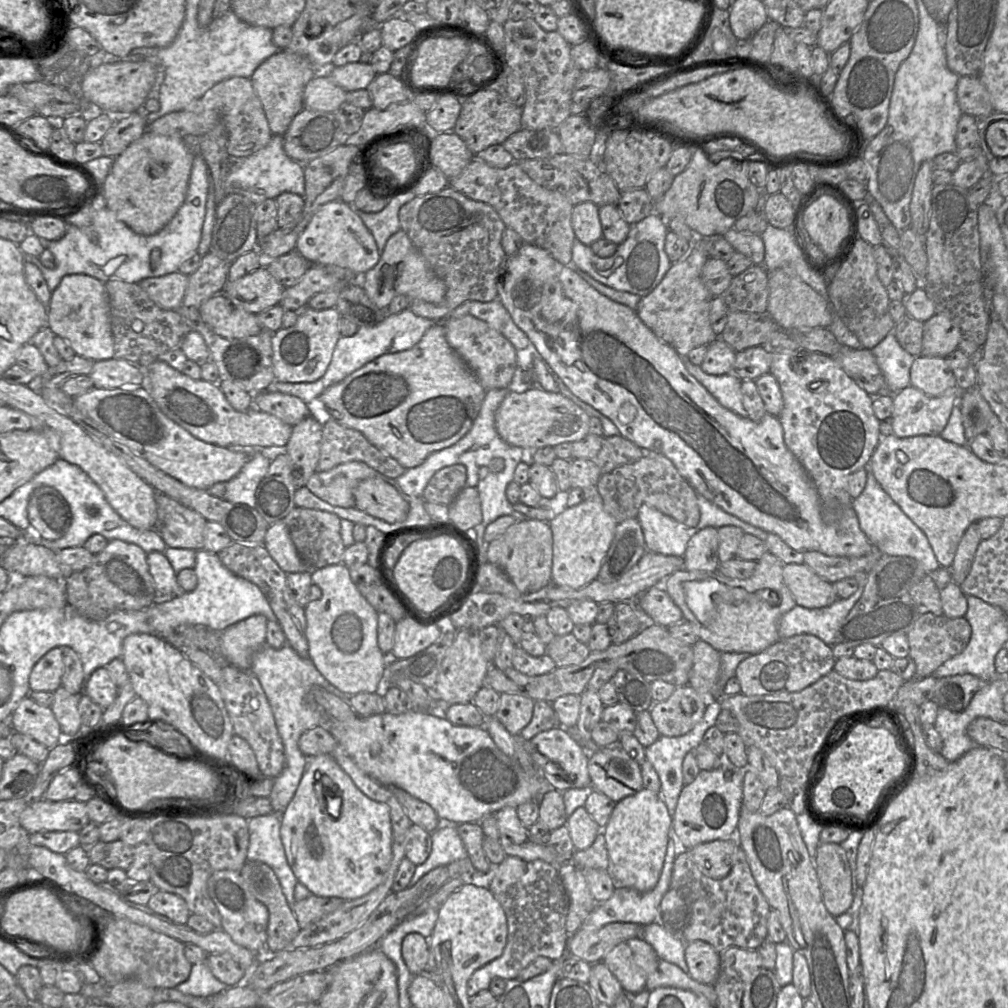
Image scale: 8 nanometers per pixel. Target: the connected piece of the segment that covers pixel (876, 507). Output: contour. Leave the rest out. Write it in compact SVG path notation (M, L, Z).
M867 465L867 482L864 490L852 501L859 526L874 549L880 555L907 556L920 562L927 573L937 570L940 565L923 531L902 511L890 495L881 487Z

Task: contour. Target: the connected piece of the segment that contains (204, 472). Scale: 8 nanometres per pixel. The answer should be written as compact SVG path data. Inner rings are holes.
M94 387L75 397L74 404L116 440L156 468L192 488L207 490L216 483L226 483L240 472L253 453L253 450L216 446L194 437L163 413L144 387Z

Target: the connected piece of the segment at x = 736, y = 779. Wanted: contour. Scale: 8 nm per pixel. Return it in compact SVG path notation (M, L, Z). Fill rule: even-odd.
M725 762L716 769L701 770L692 783L683 787L674 815L680 849L734 836L742 807L743 770Z

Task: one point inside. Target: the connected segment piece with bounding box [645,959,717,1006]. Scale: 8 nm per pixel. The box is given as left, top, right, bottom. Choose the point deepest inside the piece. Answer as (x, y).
(666, 974)

